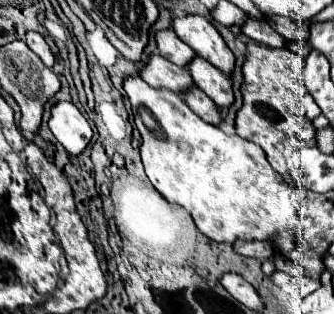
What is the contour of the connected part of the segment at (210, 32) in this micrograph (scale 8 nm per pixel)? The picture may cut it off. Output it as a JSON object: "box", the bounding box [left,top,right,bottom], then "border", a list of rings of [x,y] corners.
{"box":[174,16,234,74],"border":[[[180,16],[174,20],[174,32],[188,44],[196,56],[204,58],[218,70],[230,74],[234,68],[234,54],[218,34],[218,30],[202,16]]]}

